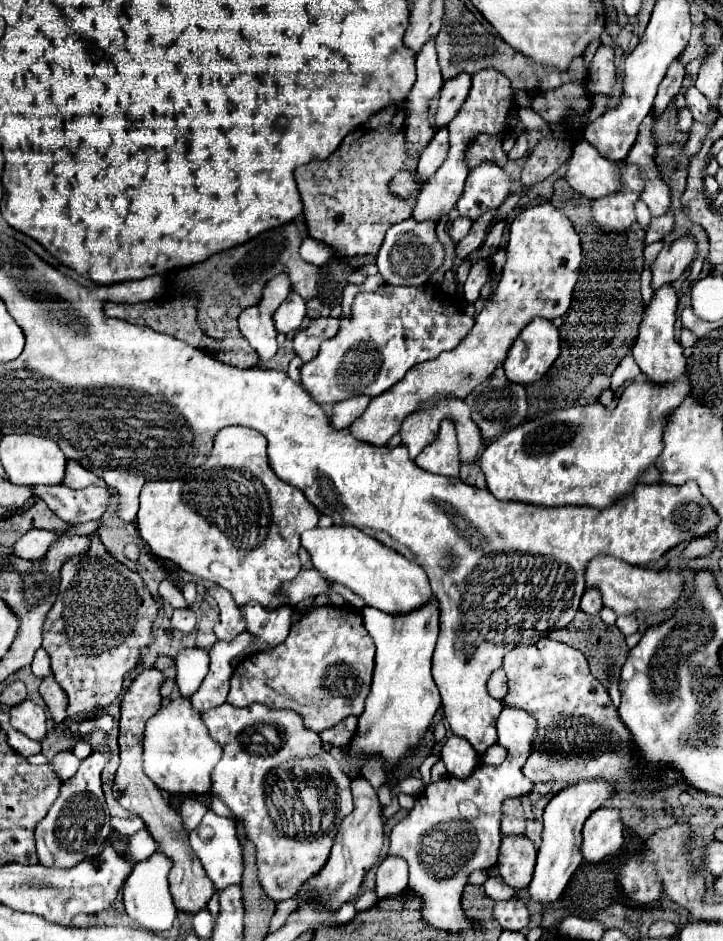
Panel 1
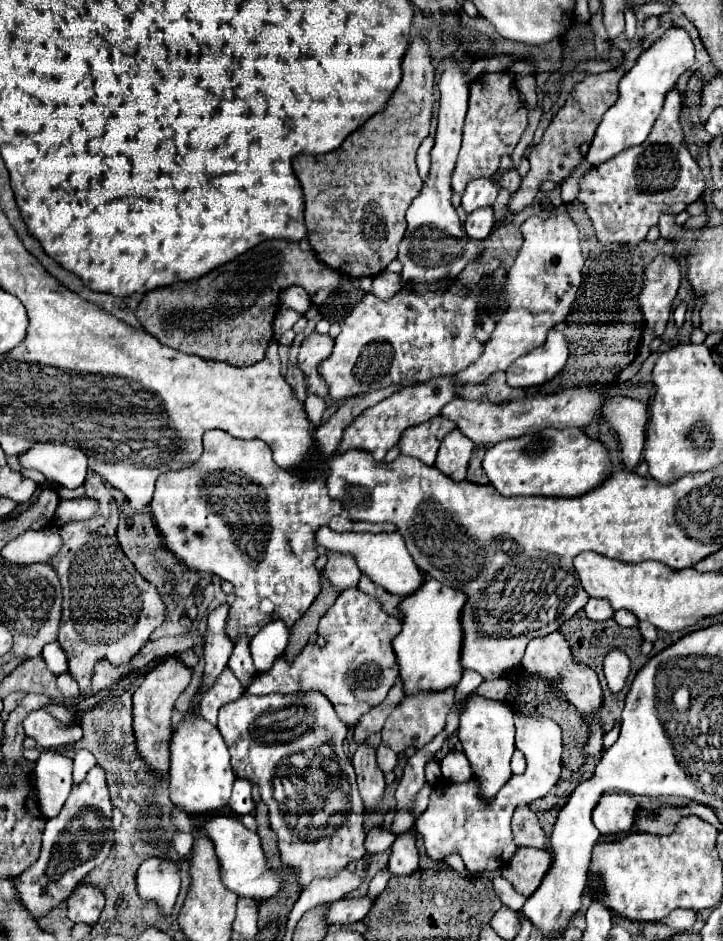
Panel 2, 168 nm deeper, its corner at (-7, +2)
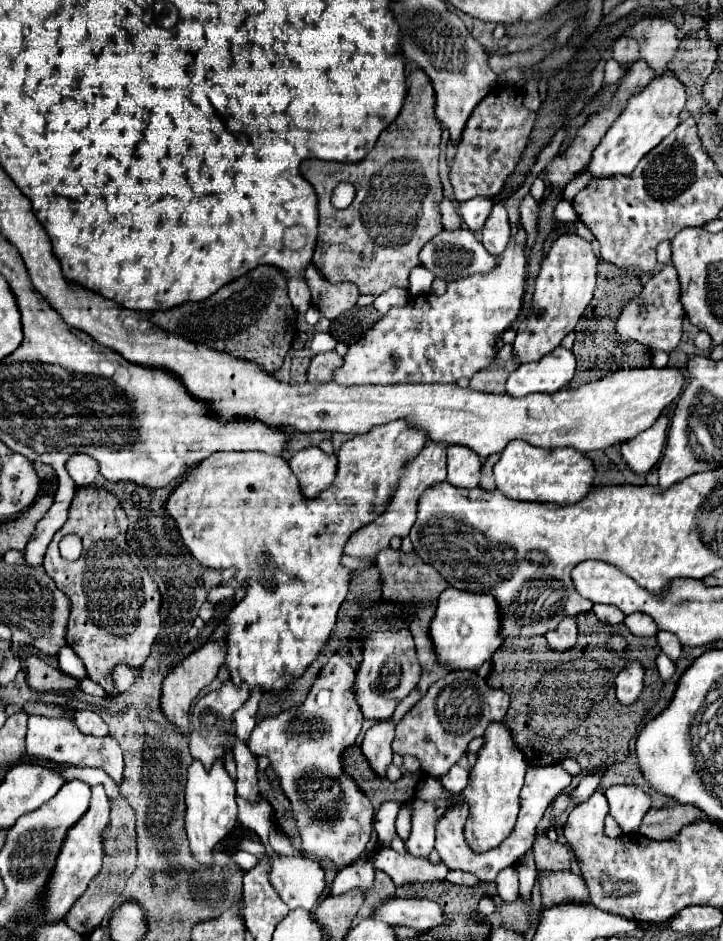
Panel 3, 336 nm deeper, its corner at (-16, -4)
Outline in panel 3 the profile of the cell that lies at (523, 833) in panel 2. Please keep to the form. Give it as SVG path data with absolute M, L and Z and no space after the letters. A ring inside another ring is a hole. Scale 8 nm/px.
M538 834L534 840L534 858L536 868L540 872L554 872L554 870L570 870L570 854L568 848L560 842L550 842L546 834Z

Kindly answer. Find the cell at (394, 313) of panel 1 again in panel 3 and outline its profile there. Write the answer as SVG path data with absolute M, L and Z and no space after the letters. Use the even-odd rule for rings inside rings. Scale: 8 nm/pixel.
M510 242L508 248L496 258L496 266L488 272L478 272L468 278L460 278L448 284L444 296L416 296L402 308L392 308L382 320L366 332L362 340L348 348L344 356L344 366L336 370L334 382L342 386L354 384L454 384L460 378L472 378L476 372L484 370L496 356L496 342L504 330L518 318L522 308L526 282L526 248Z

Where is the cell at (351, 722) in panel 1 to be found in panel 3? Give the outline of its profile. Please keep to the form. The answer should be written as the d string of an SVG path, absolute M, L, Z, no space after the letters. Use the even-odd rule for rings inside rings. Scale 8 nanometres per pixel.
M386 548L386 550L378 552L376 566L382 572L382 582L384 582L382 594L384 594L384 598L412 598L410 602L406 602L406 608L410 610L410 632L412 632L412 636L416 640L416 652L418 652L418 658L420 658L420 664L422 664L422 678L420 678L418 686L394 710L392 720L400 722L400 718L426 694L428 686L434 684L438 678L442 678L444 674L450 672L450 668L438 660L436 652L434 652L434 646L432 646L432 638L430 638L430 622L432 622L434 612L436 612L438 596L442 594L442 590L448 588L448 582L440 576L440 572L436 568L432 568L430 564L426 564L414 552L404 554L402 550Z

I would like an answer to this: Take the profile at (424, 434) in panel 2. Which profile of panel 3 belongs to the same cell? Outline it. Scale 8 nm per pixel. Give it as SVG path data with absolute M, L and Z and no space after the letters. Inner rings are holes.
M430 442L408 466L406 470L402 472L400 476L400 484L394 492L394 498L388 506L388 510L384 514L380 514L380 518L376 518L372 524L360 528L346 544L346 554L348 556L354 556L354 558L376 558L376 554L384 548L390 546L390 538L392 536L408 536L410 528L414 526L416 522L416 508L418 508L418 500L420 496L424 494L424 490L428 490L430 486L438 484L438 482L444 482L446 480L446 462L444 462L444 450L446 450L448 444L434 444Z

